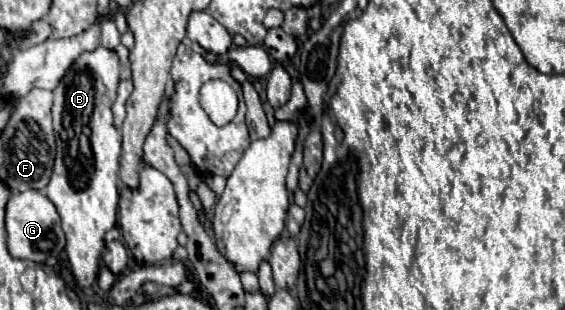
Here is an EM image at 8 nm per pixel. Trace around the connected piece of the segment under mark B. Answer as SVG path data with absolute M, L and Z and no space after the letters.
M99 45L91 53L81 53L65 73L53 95L53 133L57 143L55 165L45 195L55 205L67 235L67 255L79 287L89 287L97 279L105 233L115 227L119 203L119 157L121 131L113 125L113 103L121 81L119 57L113 49Z

